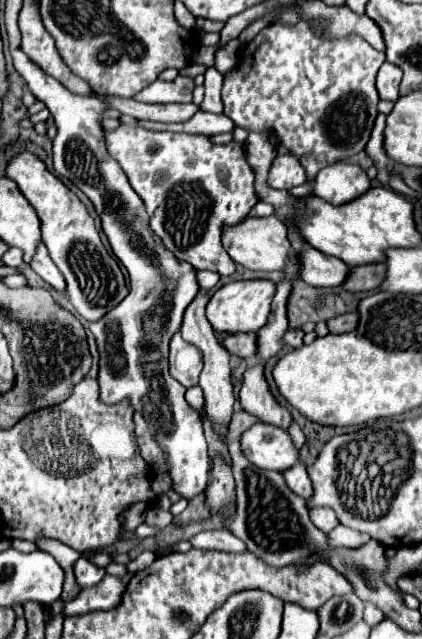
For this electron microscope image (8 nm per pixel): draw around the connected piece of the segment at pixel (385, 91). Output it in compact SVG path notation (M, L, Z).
M385 61L377 73L379 97L395 103L399 99L399 83L401 83L401 69L397 65Z

